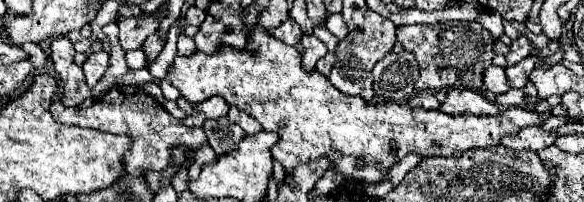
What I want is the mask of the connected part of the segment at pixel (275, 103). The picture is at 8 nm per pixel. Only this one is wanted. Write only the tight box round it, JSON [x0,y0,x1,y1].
[168,26,544,184]

